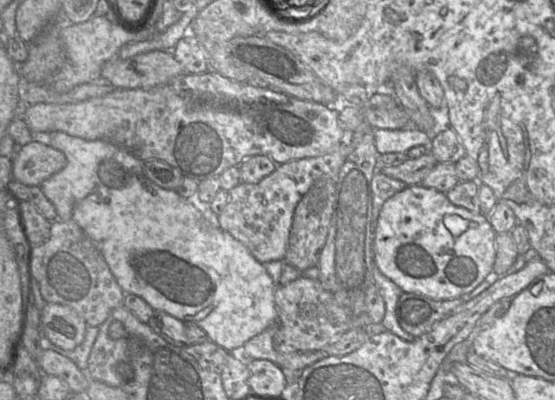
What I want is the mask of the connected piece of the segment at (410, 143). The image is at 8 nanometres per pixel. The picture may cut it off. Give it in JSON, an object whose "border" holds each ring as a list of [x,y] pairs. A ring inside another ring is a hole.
{"border":[[[406,127],[399,130],[374,129],[374,140],[380,155],[385,153],[406,153],[415,146],[429,146],[432,134],[415,127]]]}

